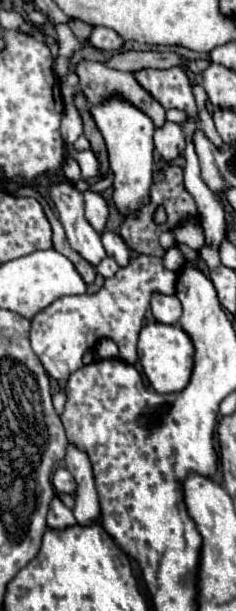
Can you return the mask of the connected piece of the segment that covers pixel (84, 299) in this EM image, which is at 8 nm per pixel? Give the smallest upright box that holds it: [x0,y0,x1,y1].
[30,255,178,381]

